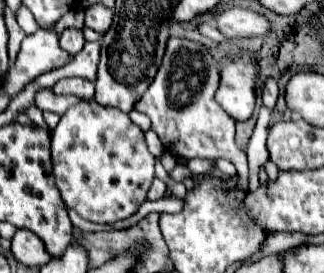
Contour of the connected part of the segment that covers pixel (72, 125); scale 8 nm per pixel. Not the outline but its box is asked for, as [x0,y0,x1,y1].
[52,99,156,225]

